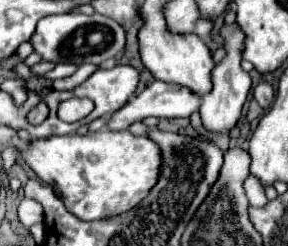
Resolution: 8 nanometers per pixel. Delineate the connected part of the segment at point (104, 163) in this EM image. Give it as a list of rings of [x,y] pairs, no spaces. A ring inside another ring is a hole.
[[[98,130],[88,132],[86,136],[66,134],[52,136],[48,140],[32,140],[22,152],[22,156],[42,182],[56,188],[56,194],[62,198],[64,206],[80,220],[100,220],[132,210],[148,196],[150,188],[158,182],[158,168],[162,164],[162,152],[158,152],[158,144],[154,144],[146,136],[136,136],[128,130],[122,132]]]

